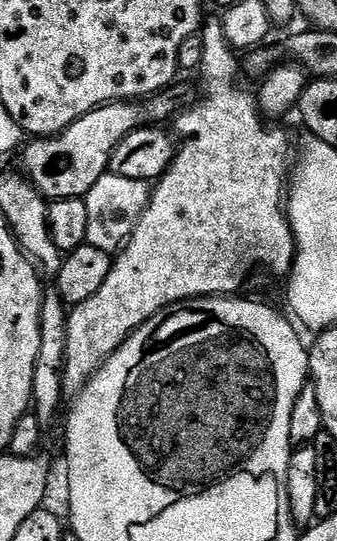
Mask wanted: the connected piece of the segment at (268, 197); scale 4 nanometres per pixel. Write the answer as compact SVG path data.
M207 16L200 36L204 43L201 72L207 77L206 102L191 104L176 117L177 136L190 138L177 146L173 163L153 186L148 207L136 223L130 240L113 258L108 279L104 279L100 291L96 291L92 299L84 299L84 303L73 306L66 318L68 339L62 392L67 398L77 397L96 370L130 338L131 333L162 309L192 297L234 295L257 269L267 269L272 276L285 278L294 265L294 229L284 208L288 178L292 173L290 137L274 126L277 124L267 123L259 110L257 96L238 85L240 57L228 39L224 39L221 16Z

